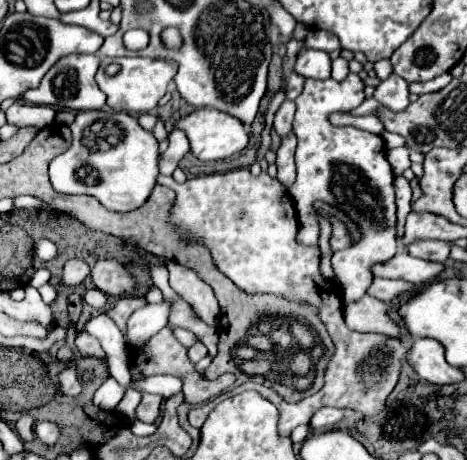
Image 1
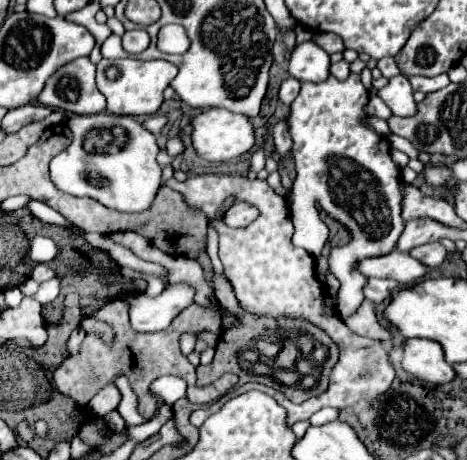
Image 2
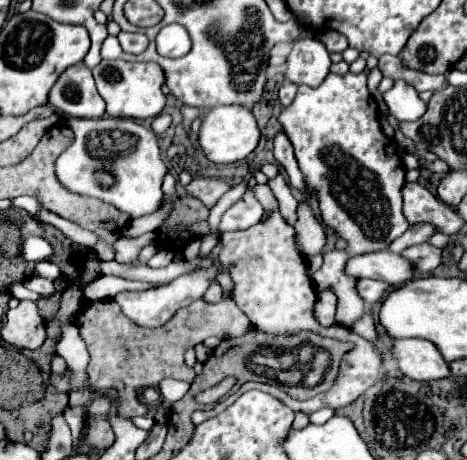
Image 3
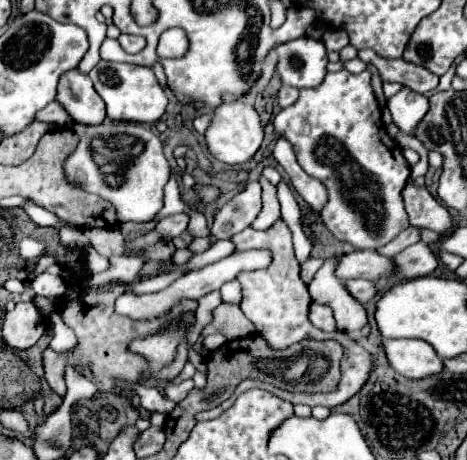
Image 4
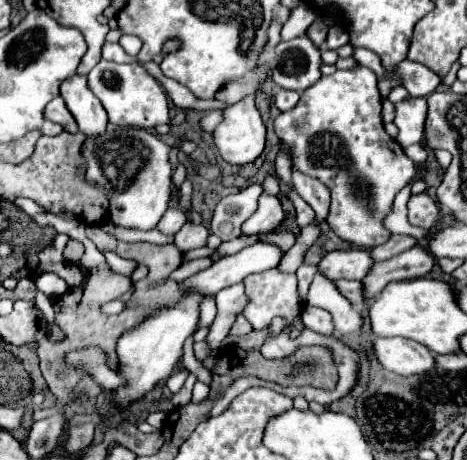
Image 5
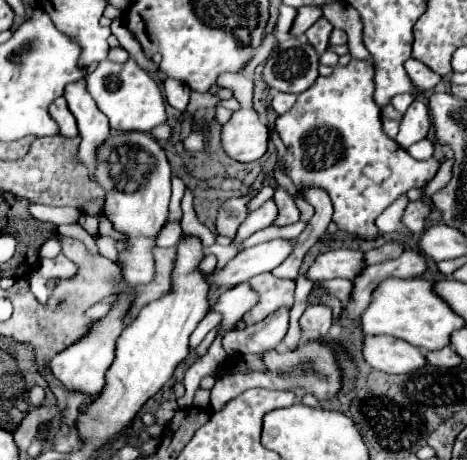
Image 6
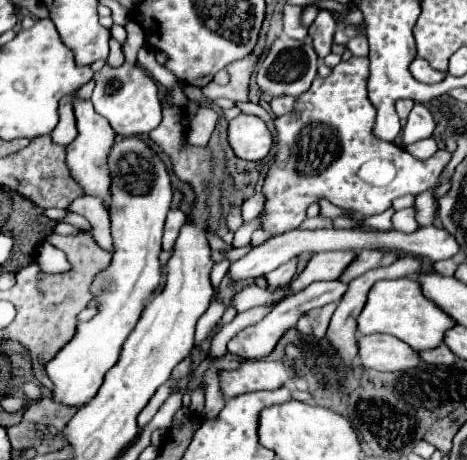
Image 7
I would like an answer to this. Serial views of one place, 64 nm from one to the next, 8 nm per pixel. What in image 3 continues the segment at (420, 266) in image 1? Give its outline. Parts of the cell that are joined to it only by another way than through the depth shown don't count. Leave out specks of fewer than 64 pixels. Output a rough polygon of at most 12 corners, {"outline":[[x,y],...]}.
{"outline":[[388,250],[352,256],[352,278],[392,286],[412,280],[412,264]]}

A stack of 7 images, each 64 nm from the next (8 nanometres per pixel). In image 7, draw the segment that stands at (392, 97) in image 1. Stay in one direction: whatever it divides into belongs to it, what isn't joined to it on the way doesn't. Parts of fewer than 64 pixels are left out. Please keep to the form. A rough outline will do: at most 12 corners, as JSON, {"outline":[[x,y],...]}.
{"outline":[[414,104],[402,142],[430,138],[434,116],[424,104]]}

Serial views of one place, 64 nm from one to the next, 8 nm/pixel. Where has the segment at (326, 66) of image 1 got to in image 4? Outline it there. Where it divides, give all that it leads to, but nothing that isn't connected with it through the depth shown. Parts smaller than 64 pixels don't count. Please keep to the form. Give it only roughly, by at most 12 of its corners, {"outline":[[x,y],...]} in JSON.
{"outline":[[302,36],[276,46],[278,76],[314,88],[326,76],[326,48]]}

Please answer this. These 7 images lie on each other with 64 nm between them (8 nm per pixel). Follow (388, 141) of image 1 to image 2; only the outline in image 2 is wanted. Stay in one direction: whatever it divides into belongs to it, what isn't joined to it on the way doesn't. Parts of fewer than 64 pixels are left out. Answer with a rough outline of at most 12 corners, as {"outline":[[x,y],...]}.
{"outline":[[395,134],[387,138],[392,149],[418,158],[419,151],[407,139]]}

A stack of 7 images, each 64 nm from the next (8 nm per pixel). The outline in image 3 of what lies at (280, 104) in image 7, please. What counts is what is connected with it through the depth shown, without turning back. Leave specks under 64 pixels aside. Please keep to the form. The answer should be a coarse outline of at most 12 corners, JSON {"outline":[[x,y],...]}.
{"outline":[[284,82],[280,88],[282,106],[290,106],[298,86]]}

